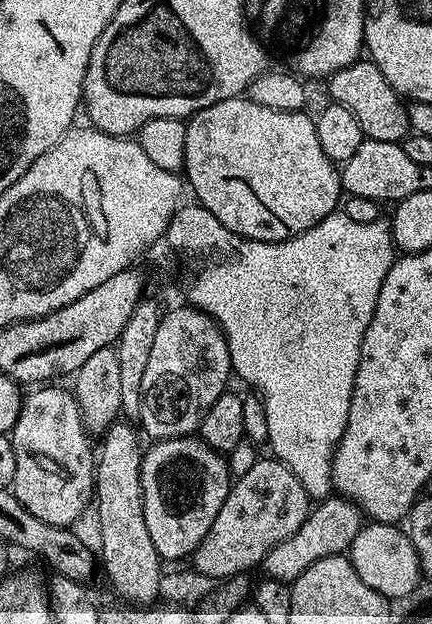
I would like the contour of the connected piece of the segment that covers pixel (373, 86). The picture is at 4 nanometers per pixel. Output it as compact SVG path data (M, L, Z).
M369 58L354 60L345 66L345 70L337 70L332 76L326 77L325 84L331 95L328 97L334 103L345 106L345 110L353 110L353 118L357 118L366 139L397 144L411 132L404 97L393 90L393 86L389 86L385 74L381 74L381 70L377 70Z

